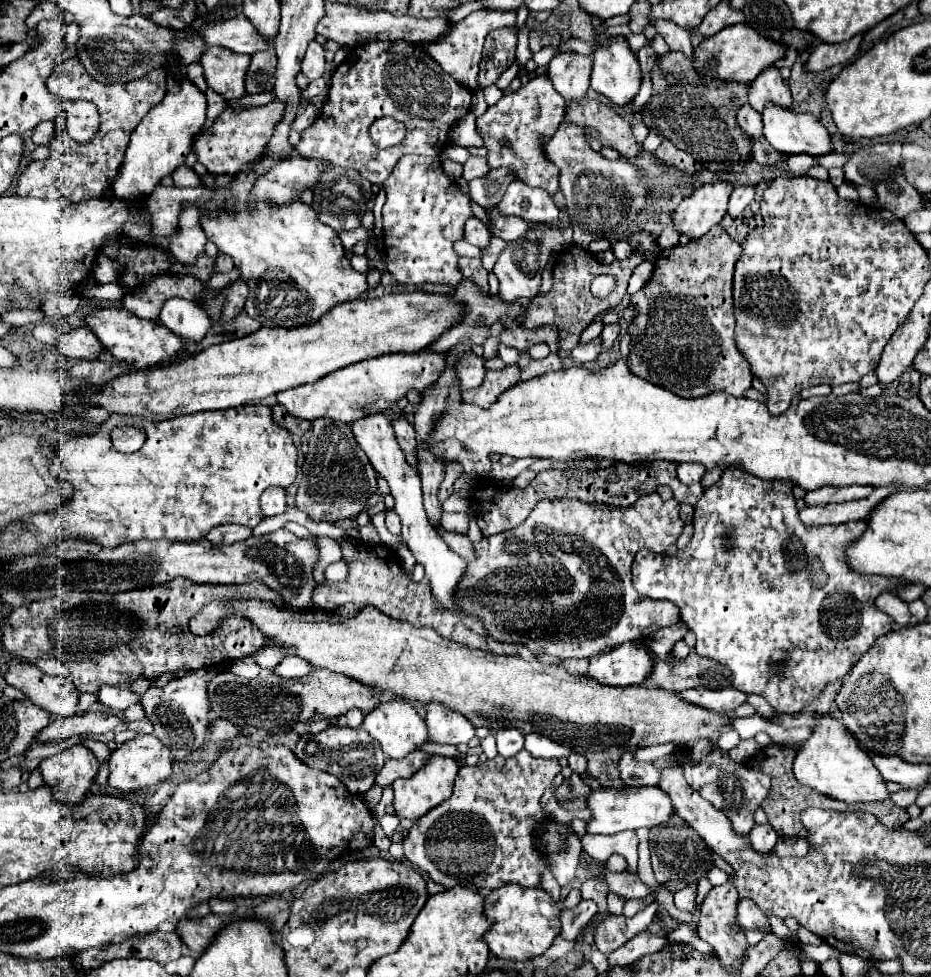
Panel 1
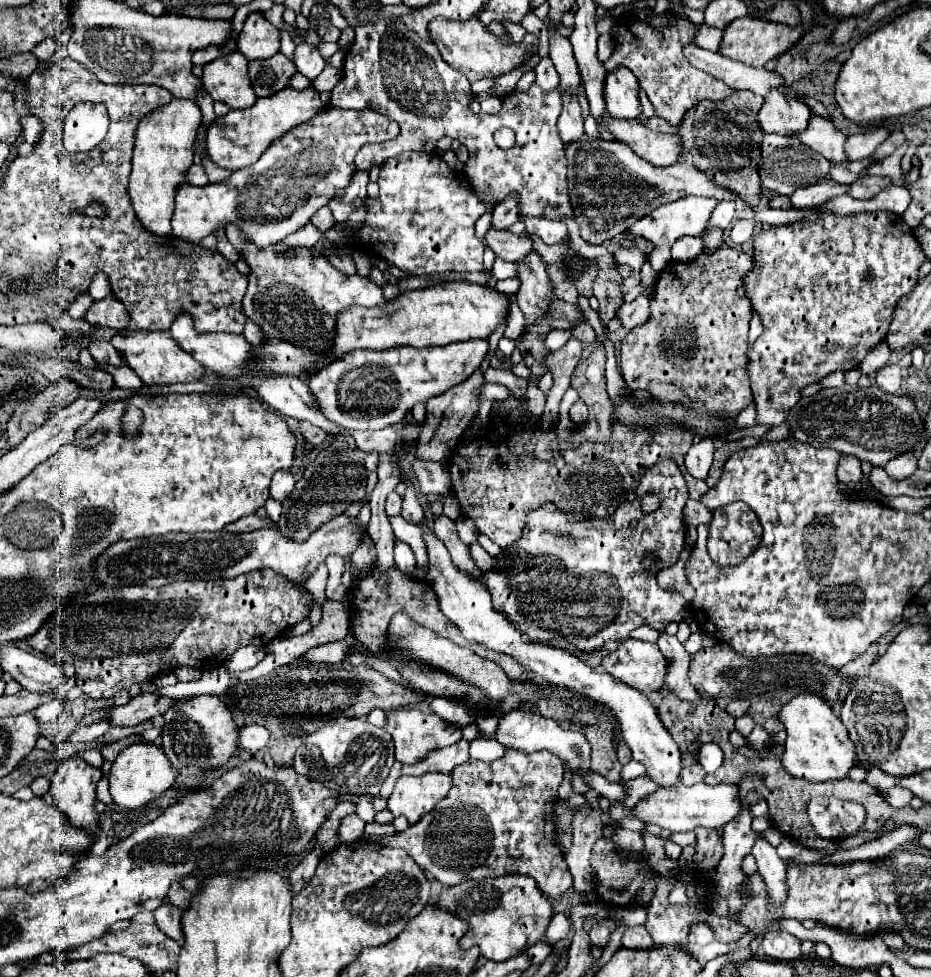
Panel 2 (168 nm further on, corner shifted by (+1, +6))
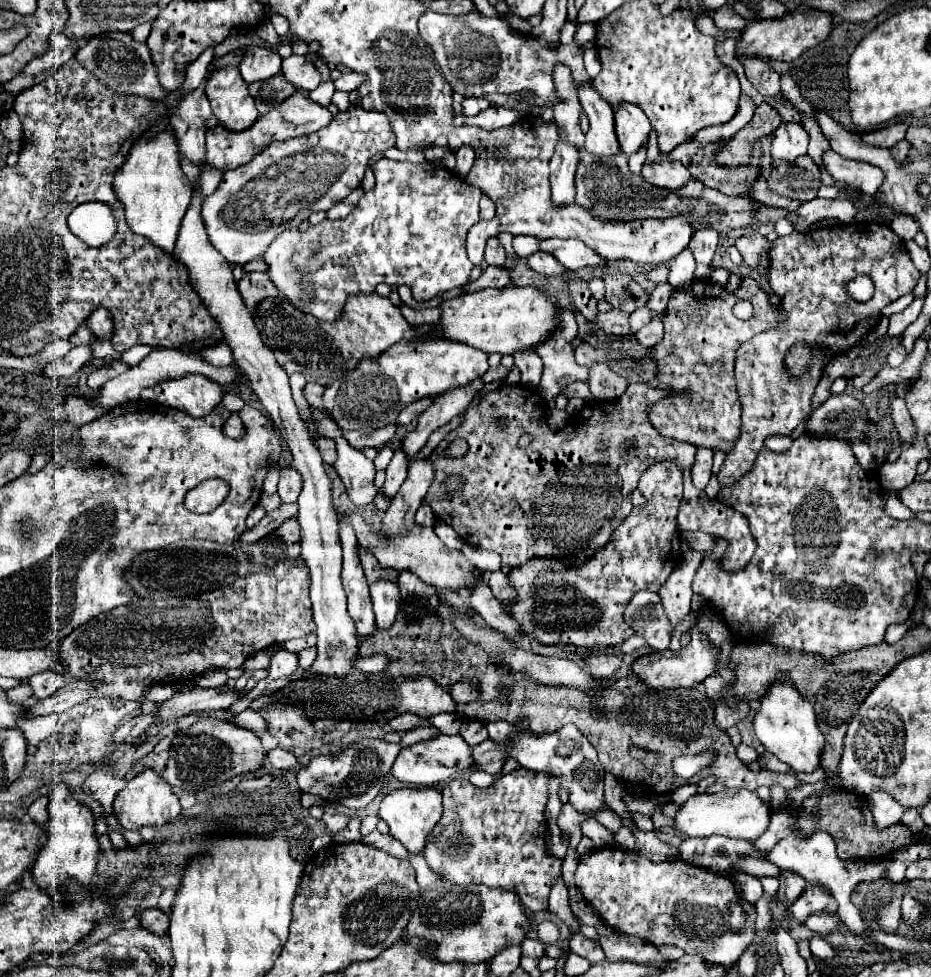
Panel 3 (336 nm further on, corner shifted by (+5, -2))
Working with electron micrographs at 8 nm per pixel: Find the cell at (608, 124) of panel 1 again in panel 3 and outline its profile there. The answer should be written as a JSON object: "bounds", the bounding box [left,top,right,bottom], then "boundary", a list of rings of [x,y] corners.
{"bounds":[642,153,690,189],"boundary":[[[660,153],[656,163],[646,163],[642,169],[642,177],[652,183],[654,187],[662,187],[662,189],[680,189],[684,187],[684,183],[688,183],[690,173],[688,169],[678,163],[678,161],[670,161],[668,155]]]}

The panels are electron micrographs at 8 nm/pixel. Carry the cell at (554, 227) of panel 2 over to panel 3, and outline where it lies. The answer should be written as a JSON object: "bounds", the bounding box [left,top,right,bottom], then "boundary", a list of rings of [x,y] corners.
{"bounds":[540,239,608,269],"boundary":[[[546,239],[540,245],[542,251],[548,251],[554,255],[562,265],[568,269],[582,269],[582,267],[606,267],[608,261],[596,255],[590,247],[576,239]]]}

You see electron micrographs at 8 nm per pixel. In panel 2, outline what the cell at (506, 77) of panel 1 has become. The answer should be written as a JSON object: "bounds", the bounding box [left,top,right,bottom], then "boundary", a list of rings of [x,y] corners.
{"bounds":[501,21,526,43],"boundary":[[[503,21],[501,23],[515,43],[520,43],[523,40],[526,30],[520,24],[514,24],[510,21]]]}

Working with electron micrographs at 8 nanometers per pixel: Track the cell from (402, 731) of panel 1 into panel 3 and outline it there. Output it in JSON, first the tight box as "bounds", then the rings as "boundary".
{"bounds":[392,735,472,787],"boundary":[[[440,735],[432,741],[422,741],[410,747],[404,747],[392,767],[392,775],[406,783],[408,787],[430,787],[452,779],[454,775],[472,767],[472,747],[460,735]]]}

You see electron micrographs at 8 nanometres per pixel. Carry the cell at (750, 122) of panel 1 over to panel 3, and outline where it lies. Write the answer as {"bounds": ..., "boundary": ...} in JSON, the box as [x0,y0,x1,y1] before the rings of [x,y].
{"bounds":[768,155,820,203],"boundary":[[[806,155],[798,159],[796,169],[774,169],[768,183],[772,191],[806,203],[816,197],[820,187],[820,171],[818,165]]]}

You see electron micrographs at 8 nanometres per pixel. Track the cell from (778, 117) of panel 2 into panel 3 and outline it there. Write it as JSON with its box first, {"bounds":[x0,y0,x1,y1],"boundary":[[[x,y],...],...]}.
{"bounds":[772,123,808,163],"boundary":[[[782,123],[774,131],[772,141],[772,159],[794,163],[798,157],[806,155],[808,147],[808,133],[802,129],[800,123]]]}

